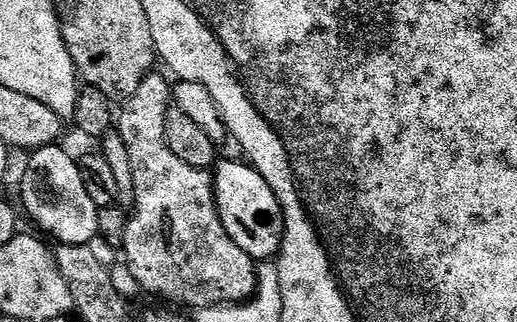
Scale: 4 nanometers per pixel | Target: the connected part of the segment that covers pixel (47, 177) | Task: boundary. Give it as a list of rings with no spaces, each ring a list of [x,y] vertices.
[[[51,146],[49,148],[40,148],[29,153],[30,161],[26,164],[26,173],[22,176],[22,204],[21,207],[24,209],[26,207],[26,212],[47,232],[45,235],[47,237],[55,236],[55,241],[58,244],[85,244],[89,245],[91,243],[90,239],[95,239],[98,236],[98,210],[96,202],[92,202],[92,198],[88,194],[88,189],[85,188],[84,182],[80,179],[80,170],[78,169],[78,160],[75,157],[70,157],[68,153],[62,149],[62,146]]]

